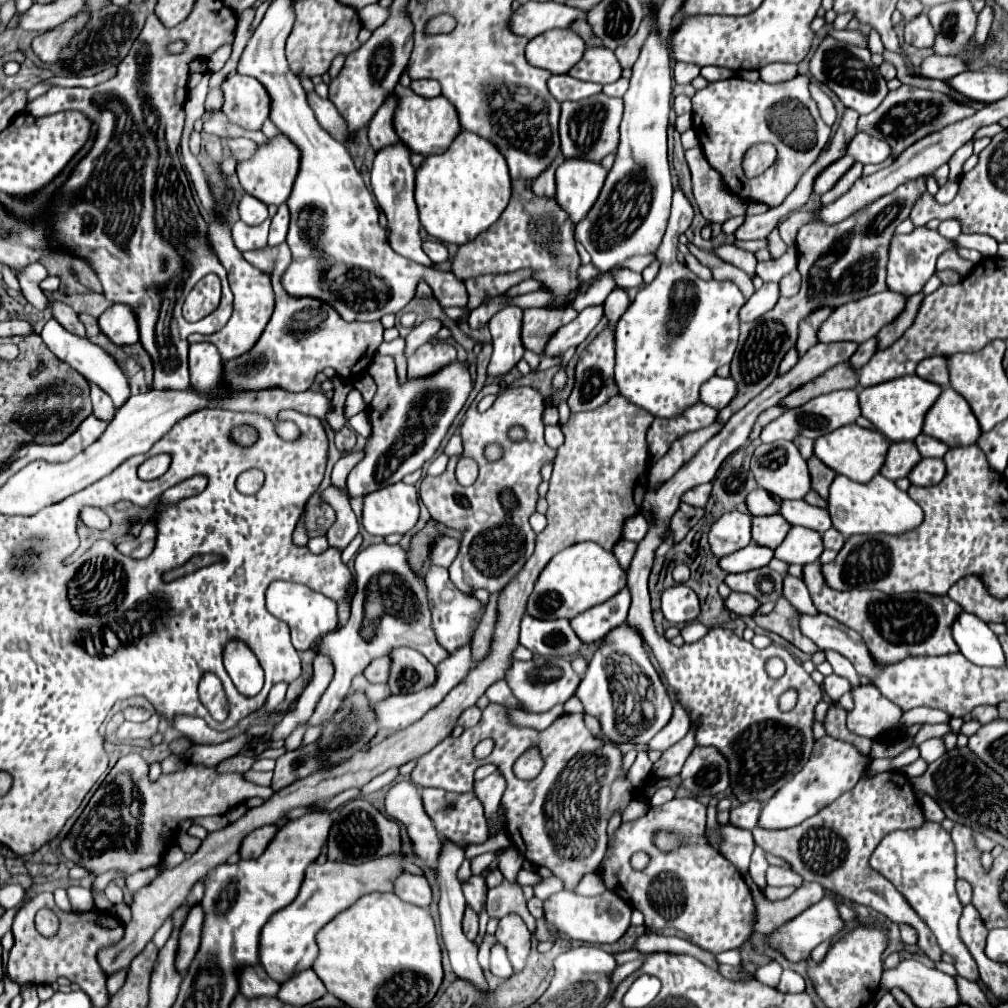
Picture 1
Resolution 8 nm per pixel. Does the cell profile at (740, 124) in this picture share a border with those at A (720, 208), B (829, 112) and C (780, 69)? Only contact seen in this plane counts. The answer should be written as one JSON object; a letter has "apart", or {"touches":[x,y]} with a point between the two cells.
{"A":{"touches":[721,175]},"B":{"touches":[816,105]},"C":{"touches":[779,81]}}

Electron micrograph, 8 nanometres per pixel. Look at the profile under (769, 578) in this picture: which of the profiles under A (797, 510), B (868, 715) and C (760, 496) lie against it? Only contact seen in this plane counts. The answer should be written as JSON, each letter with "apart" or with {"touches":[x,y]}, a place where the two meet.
{"A":"apart","B":"apart","C":"apart"}

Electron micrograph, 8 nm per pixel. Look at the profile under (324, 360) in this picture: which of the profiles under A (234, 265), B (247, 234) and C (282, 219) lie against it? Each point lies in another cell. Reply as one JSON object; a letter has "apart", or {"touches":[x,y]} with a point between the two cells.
{"A":{"touches":[273,307]},"B":{"touches":[255,249]},"C":{"touches":[276,244]}}

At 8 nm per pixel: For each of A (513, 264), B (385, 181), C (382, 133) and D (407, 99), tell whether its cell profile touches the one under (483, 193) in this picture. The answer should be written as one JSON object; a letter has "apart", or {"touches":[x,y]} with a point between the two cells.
{"A":{"touches":[496,220]},"B":{"touches":[415,199]},"C":"apart","D":{"touches":[447,147]}}

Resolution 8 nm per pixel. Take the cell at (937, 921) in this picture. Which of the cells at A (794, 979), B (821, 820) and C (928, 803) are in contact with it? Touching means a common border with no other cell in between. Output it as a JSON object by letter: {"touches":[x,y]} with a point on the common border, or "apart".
{"A":"apart","B":{"touches":[897,888]},"C":{"touches":[934,822]}}

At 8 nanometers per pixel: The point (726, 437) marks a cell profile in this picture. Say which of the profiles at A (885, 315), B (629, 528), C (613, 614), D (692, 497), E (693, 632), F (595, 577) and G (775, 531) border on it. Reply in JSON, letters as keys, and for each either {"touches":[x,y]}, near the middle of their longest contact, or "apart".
{"A":{"touches":[838,341]},"B":{"touches":[646,531]},"C":{"touches":[630,603]},"D":{"touches":[692,488]},"E":{"touches":[697,640]},"F":{"touches":[626,578]},"G":"apart"}

